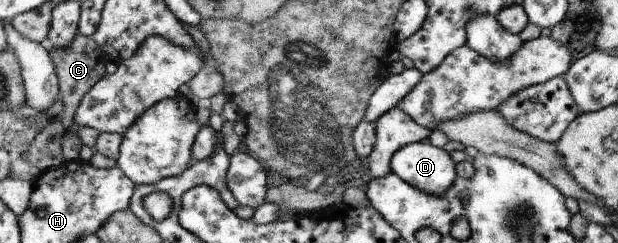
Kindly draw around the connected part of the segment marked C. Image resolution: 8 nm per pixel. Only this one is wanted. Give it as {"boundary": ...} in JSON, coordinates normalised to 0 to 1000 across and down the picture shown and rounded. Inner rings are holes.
{"boundary":[[[129,136],[126,152],[115,173],[108,198],[84,198],[76,189],[79,239],[89,272],[89,305],[95,354],[95,407],[104,424],[100,465],[97,473],[99,514],[108,535],[118,510],[121,453],[138,399],[138,387],[172,309],[172,280],[163,255],[165,218],[152,165],[144,148],[133,148]]]}

